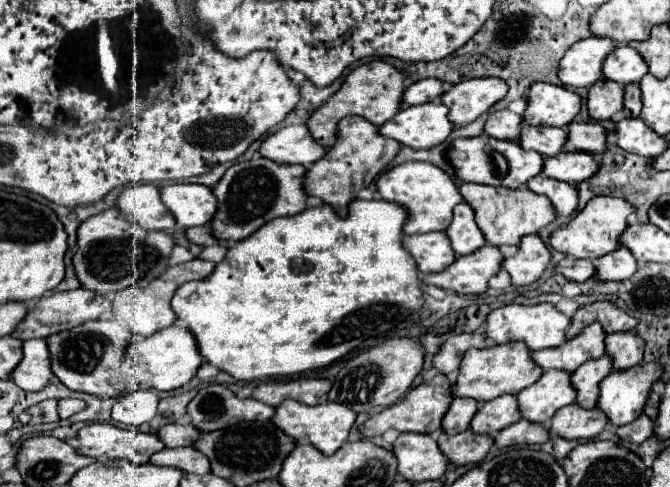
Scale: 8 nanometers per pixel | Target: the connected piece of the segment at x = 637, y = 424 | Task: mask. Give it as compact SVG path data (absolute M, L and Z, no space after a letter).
M645 413L641 417L637 417L633 423L621 425L617 427L617 435L623 441L631 441L631 443L643 443L645 439L649 439L653 435L653 421L649 417L645 417Z

